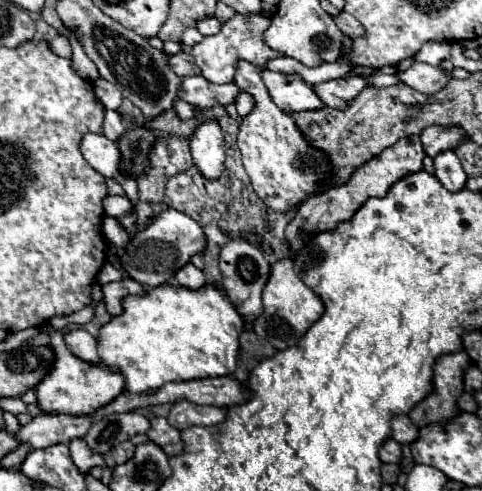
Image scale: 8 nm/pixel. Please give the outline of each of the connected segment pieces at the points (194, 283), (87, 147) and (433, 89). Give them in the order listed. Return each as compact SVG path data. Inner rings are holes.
M190 264L190 266L184 266L176 274L176 282L188 290L200 290L206 284L206 278L204 278L202 270L198 270L194 264Z
M86 134L80 146L86 162L106 178L120 176L120 150L118 144L100 134Z
M414 62L412 68L406 70L406 74L398 74L398 78L402 78L406 86L424 94L436 94L448 84L448 76L442 68L422 62Z

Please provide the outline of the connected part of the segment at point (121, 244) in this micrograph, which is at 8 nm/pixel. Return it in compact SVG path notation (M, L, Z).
M106 216L104 224L102 224L102 230L104 230L104 236L108 238L110 244L114 244L116 248L126 248L128 240L130 240L130 234L126 232L126 228L116 218Z

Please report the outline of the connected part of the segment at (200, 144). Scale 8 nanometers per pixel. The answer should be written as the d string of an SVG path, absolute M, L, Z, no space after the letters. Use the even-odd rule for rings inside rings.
M204 120L196 128L192 140L190 140L190 152L194 166L200 170L200 174L208 180L220 178L224 172L224 160L226 160L226 146L224 136L214 120Z

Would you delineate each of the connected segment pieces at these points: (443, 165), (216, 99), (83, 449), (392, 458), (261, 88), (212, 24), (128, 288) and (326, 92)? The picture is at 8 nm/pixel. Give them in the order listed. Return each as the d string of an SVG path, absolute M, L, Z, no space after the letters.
M454 152L438 154L434 158L436 166L436 178L442 182L442 186L450 192L460 192L466 186L466 174L462 170L462 164Z
M202 76L182 78L182 94L180 98L188 104L198 104L202 108L216 108L234 104L240 94L236 84L212 84Z
M76 438L70 442L70 456L78 466L78 470L82 470L84 474L88 474L90 468L94 466L104 466L104 456L98 452L92 452L92 448L86 444L84 438Z
M386 440L382 450L380 450L380 460L390 462L390 464L400 464L402 462L402 448L394 440Z
M238 62L234 82L254 98L252 112L240 122L238 148L258 198L264 204L274 204L276 212L288 212L308 196L318 194L318 188L332 188L334 172L328 156L320 148L314 148L296 122L272 102L268 88L262 82L262 70L250 62Z
M212 16L212 18L206 18L206 20L202 20L202 22L198 22L198 30L200 30L200 34L204 34L204 36L210 36L210 34L218 34L218 30L222 28L222 24Z
M128 278L128 280L122 280L122 282L110 282L110 284L104 284L104 304L108 308L108 312L112 316L118 316L124 312L122 308L122 300L130 294L136 294L136 296L144 296L146 290L140 282Z
M350 72L344 78L334 78L328 82L320 82L314 86L314 92L320 96L320 100L336 110L344 110L364 88L372 86L364 76L358 76Z

